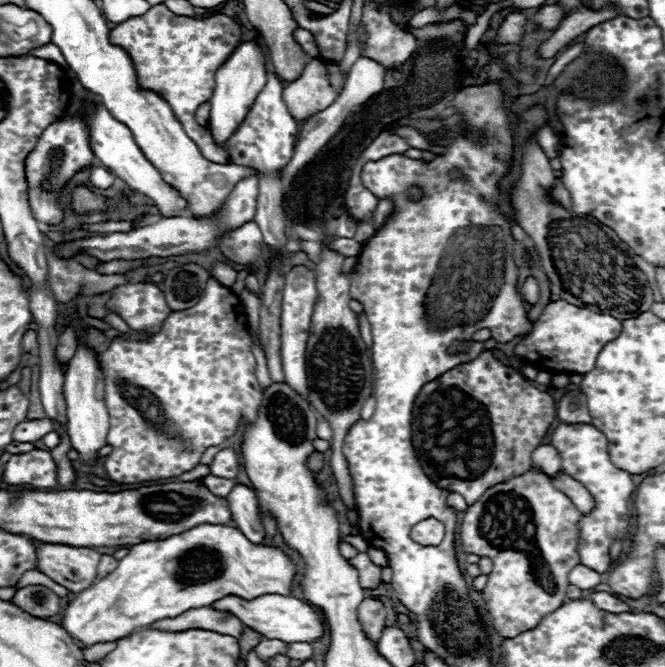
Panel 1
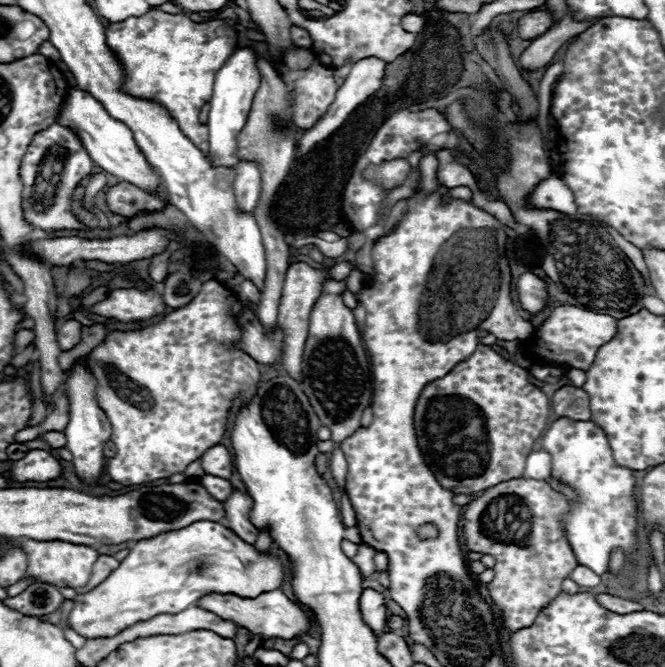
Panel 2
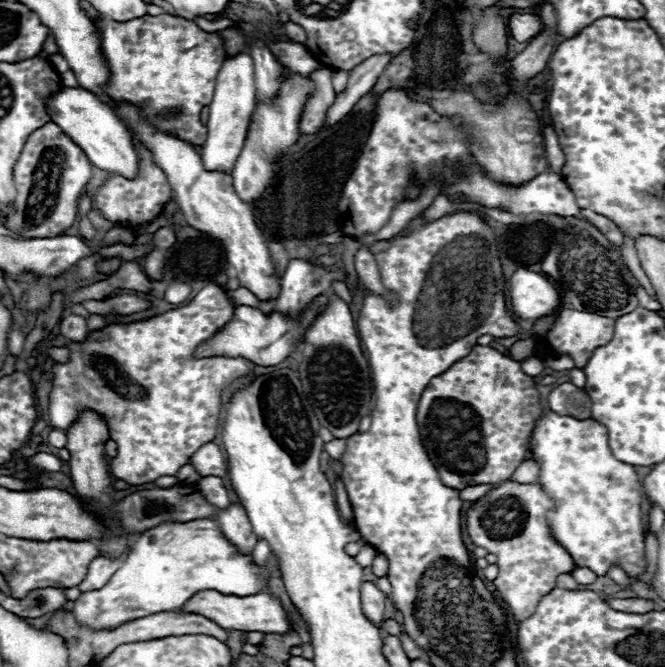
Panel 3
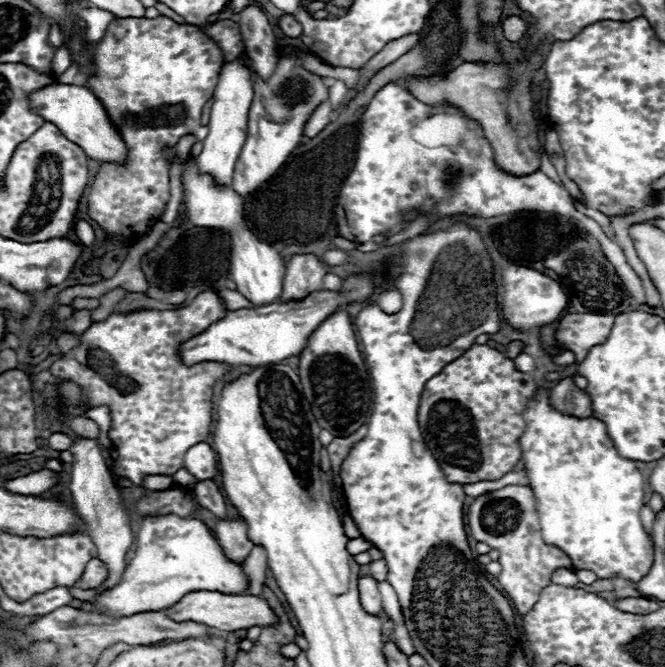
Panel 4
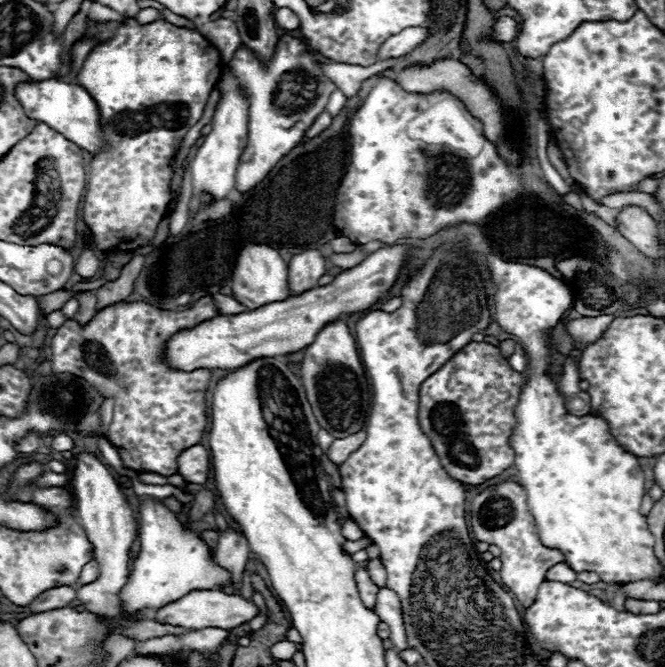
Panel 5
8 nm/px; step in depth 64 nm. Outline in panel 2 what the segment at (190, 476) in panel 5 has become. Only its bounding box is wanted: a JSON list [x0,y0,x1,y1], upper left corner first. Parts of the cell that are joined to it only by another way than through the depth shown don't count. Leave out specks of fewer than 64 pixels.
[202,446,234,478]

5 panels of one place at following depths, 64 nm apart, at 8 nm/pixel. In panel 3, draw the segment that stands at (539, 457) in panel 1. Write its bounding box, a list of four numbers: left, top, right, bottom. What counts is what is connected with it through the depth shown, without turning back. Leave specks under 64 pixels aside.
[510,460,540,484]

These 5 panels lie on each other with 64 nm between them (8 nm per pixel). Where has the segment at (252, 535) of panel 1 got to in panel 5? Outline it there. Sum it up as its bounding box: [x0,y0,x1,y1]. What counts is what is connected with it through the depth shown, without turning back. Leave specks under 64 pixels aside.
[216,530,250,592]

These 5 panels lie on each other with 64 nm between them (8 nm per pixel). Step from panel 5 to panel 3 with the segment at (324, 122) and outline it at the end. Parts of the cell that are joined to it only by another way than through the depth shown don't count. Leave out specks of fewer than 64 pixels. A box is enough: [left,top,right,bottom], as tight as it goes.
[300,68,334,134]

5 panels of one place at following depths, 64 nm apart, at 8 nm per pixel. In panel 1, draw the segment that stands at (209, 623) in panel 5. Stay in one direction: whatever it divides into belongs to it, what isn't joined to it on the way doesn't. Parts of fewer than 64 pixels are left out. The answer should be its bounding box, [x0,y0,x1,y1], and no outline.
[212,594,324,642]

